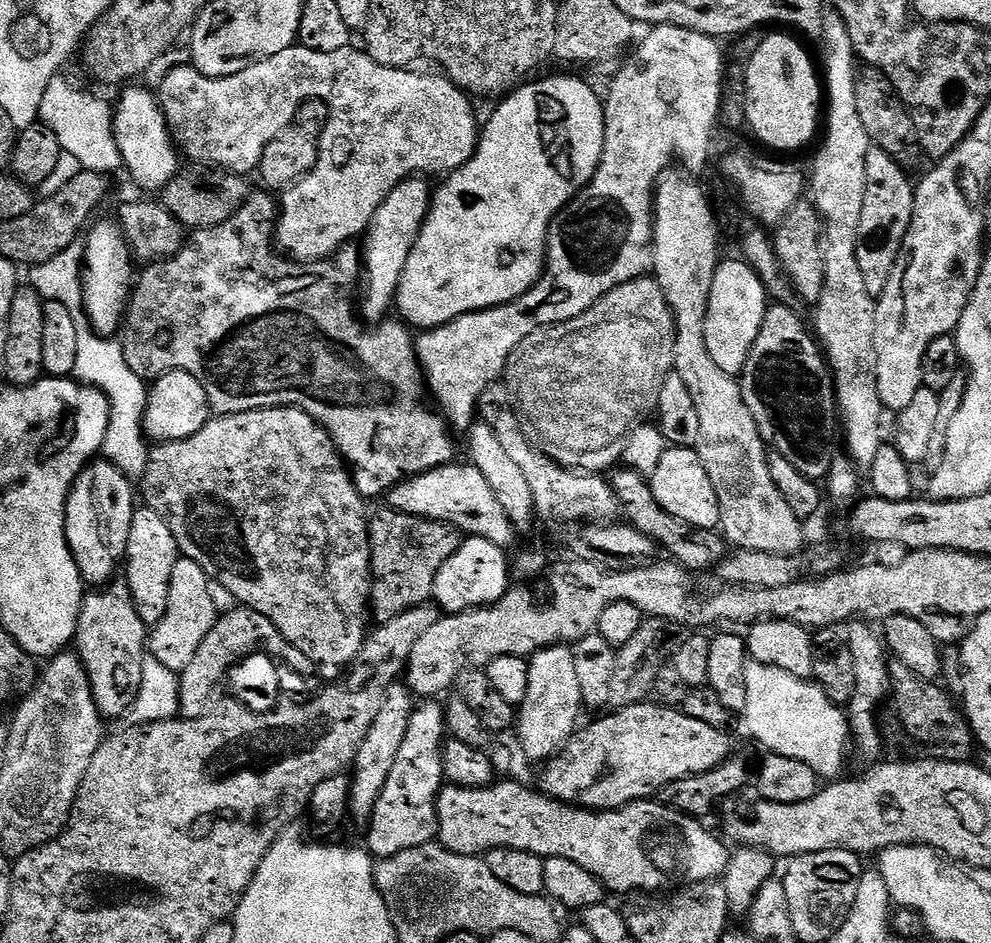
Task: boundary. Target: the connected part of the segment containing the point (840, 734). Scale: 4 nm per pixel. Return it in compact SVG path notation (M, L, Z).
M750 662L746 666L746 710L742 720L749 734L771 755L798 758L828 782L843 773L840 771L848 752L850 756L848 718L819 684L799 680L794 674L786 674L786 670Z

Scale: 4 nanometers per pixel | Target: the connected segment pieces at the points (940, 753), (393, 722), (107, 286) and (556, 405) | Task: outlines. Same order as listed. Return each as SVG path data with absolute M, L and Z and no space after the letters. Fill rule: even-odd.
M895 658L888 661L888 677L892 683L890 704L896 707L896 716L910 739L917 740L933 760L968 762L973 759L974 737L972 728L968 725L968 717L941 685L939 688L939 683L923 680L910 670L910 666Z
M407 683L391 684L386 690L386 702L382 702L362 746L358 746L358 754L350 769L348 810L351 819L353 821L356 819L360 826L367 825L368 821L372 819L374 806L378 802L378 798L382 798L386 778L390 778L390 770L394 770L394 758L398 758L398 750L401 749L402 741L406 738L406 730L410 727L413 711L414 697L408 689Z
M115 223L100 224L92 233L90 232L86 236L82 263L84 293L82 308L87 313L87 319L96 335L112 338L121 331L128 310L128 301L134 287L134 272L132 276L134 258L123 232Z
M652 278L631 280L618 286L613 292L606 294L602 300L599 300L589 312L581 314L579 322L573 323L571 326L553 326L530 334L526 338L526 342L522 342L518 346L518 350L514 350L514 354L510 354L508 365L502 377L508 394L512 398L512 407L515 408L516 416L520 420L520 429L524 431L524 437L537 451L544 452L549 459L562 468L579 470L584 474L604 474L615 469L621 463L624 445L628 437L632 435L632 431L645 423L649 419L648 415L651 412L653 415L660 407L662 386L666 382L666 378L673 375L674 372L672 363L674 362L675 341L676 320L672 316L672 311L662 294L662 290Z

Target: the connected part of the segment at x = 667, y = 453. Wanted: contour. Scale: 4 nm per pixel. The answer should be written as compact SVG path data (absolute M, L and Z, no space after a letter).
M665 447L658 470L650 477L652 493L656 501L674 518L678 518L692 530L716 530L720 528L720 503L714 494L714 482L702 466L699 451L695 448Z

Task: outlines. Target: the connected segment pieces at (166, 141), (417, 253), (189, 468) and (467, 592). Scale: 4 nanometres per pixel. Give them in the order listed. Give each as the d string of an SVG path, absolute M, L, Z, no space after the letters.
M144 86L127 88L123 89L125 92L121 94L120 101L115 101L113 111L113 134L121 152L121 162L126 175L138 182L145 194L159 193L176 177L178 149L157 97Z
M552 76L549 84L525 83L515 90L507 93L506 98L499 101L496 113L488 120L488 125L483 125L475 145L472 160L465 159L460 169L451 173L448 180L439 189L435 189L432 204L428 207L428 217L420 226L420 233L414 242L414 250L410 250L410 258L406 262L406 270L402 270L400 285L396 291L394 301L395 311L403 323L416 330L431 330L440 328L444 324L451 324L459 316L471 312L483 312L486 308L496 308L500 304L508 304L526 294L540 281L544 272L544 261L548 254L548 231L552 221L583 192L584 187L594 178L600 165L602 150L604 149L604 106L601 97L596 97L596 92L584 80L576 76Z
M263 408L229 416L217 415L209 419L198 434L185 440L157 444L151 449L148 468L142 475L144 482L143 503L153 508L170 526L170 534L180 547L185 560L198 562L209 581L218 583L234 594L240 606L262 614L282 634L286 642L293 644L308 659L324 682L336 682L349 671L352 661L358 658L370 636L370 601L372 599L372 547L368 545L369 513L364 513L366 501L352 485L352 477L343 457L332 444L328 432L310 414L297 408Z
M477 536L467 537L458 549L438 570L438 578L434 580L432 600L438 605L441 613L455 614L471 612L476 608L486 608L497 602L507 594L508 555L505 549L494 546L486 538Z

